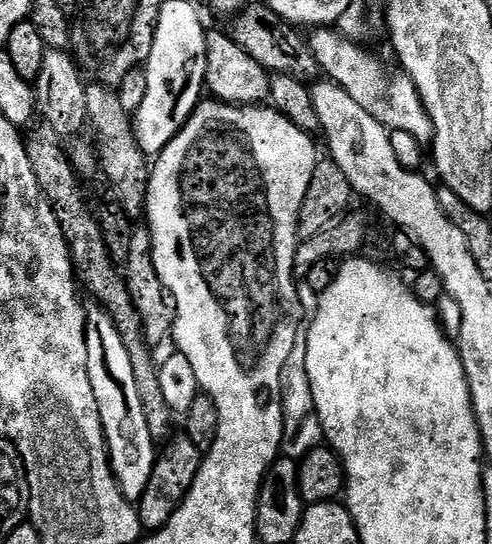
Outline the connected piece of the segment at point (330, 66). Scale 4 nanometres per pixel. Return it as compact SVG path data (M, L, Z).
M319 27L310 34L309 44L317 59L320 70L335 84L339 85L353 100L361 103L365 111L387 126L388 130L407 131L419 141L423 147L432 144L435 132L433 123L423 106L417 87L411 78L402 71L396 71L392 77L383 77L383 65L371 53L366 53L362 44L356 43L350 37L331 27Z

